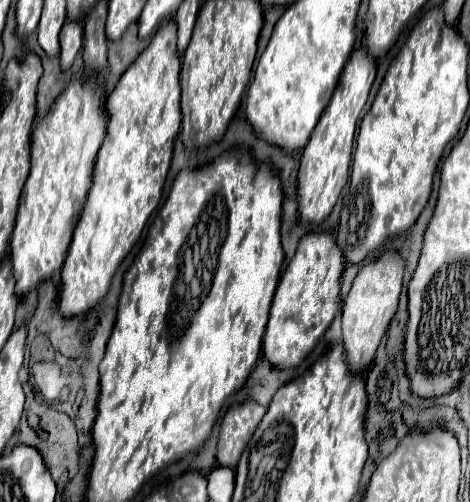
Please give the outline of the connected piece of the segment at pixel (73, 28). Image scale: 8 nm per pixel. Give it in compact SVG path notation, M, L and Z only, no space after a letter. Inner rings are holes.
M67 19L63 29L61 29L59 41L61 41L61 69L67 71L73 63L77 51L81 49L81 43L83 43L83 25L81 25L81 21Z

